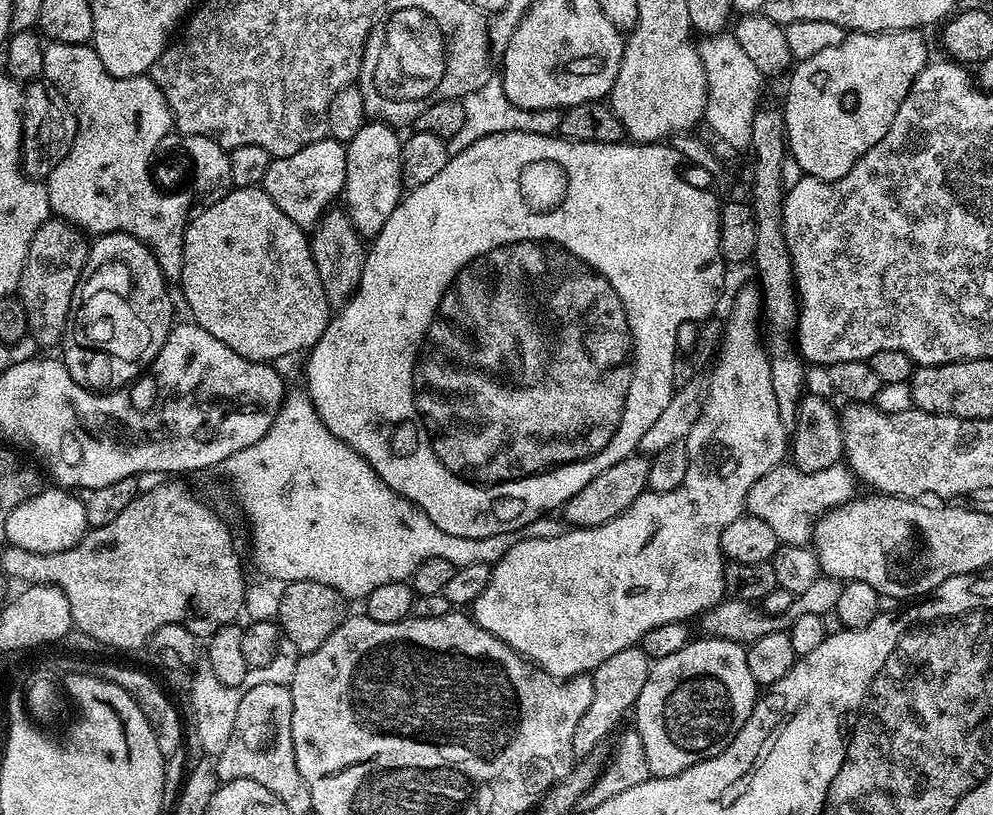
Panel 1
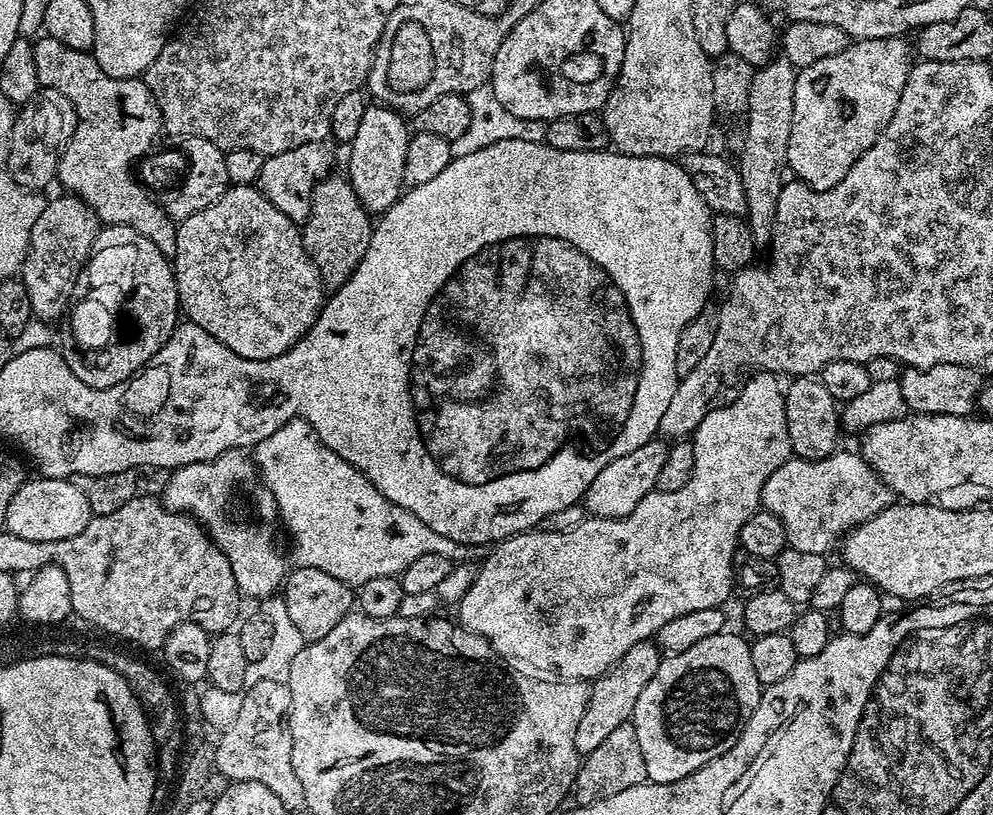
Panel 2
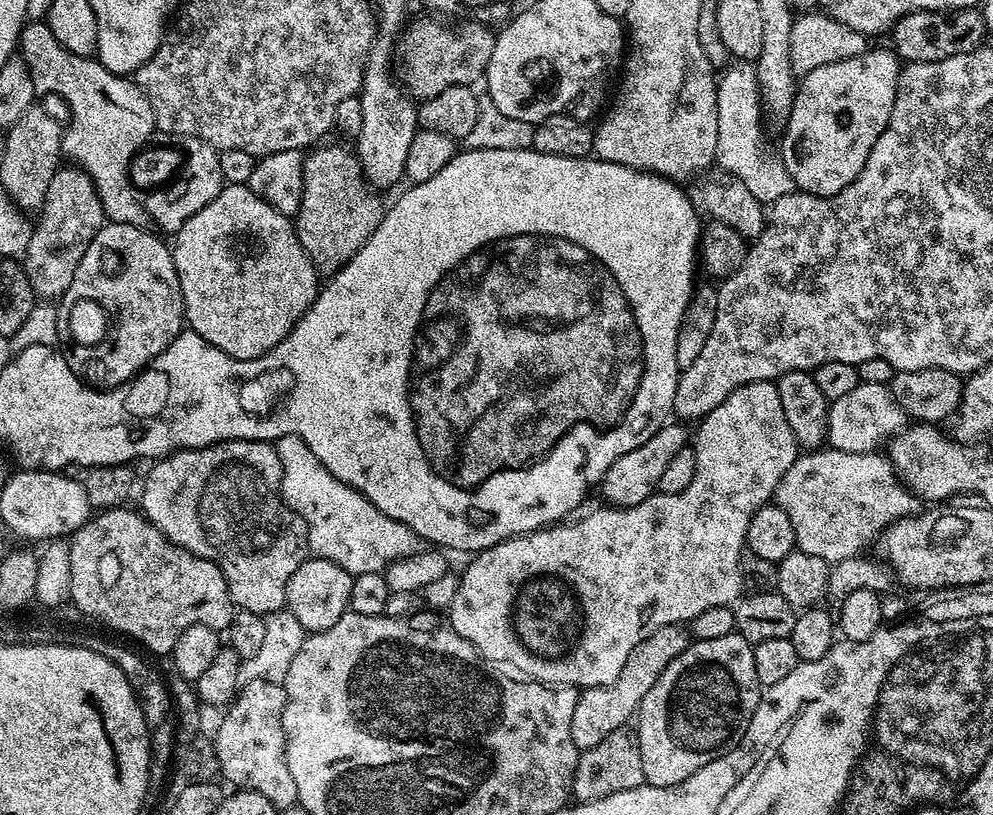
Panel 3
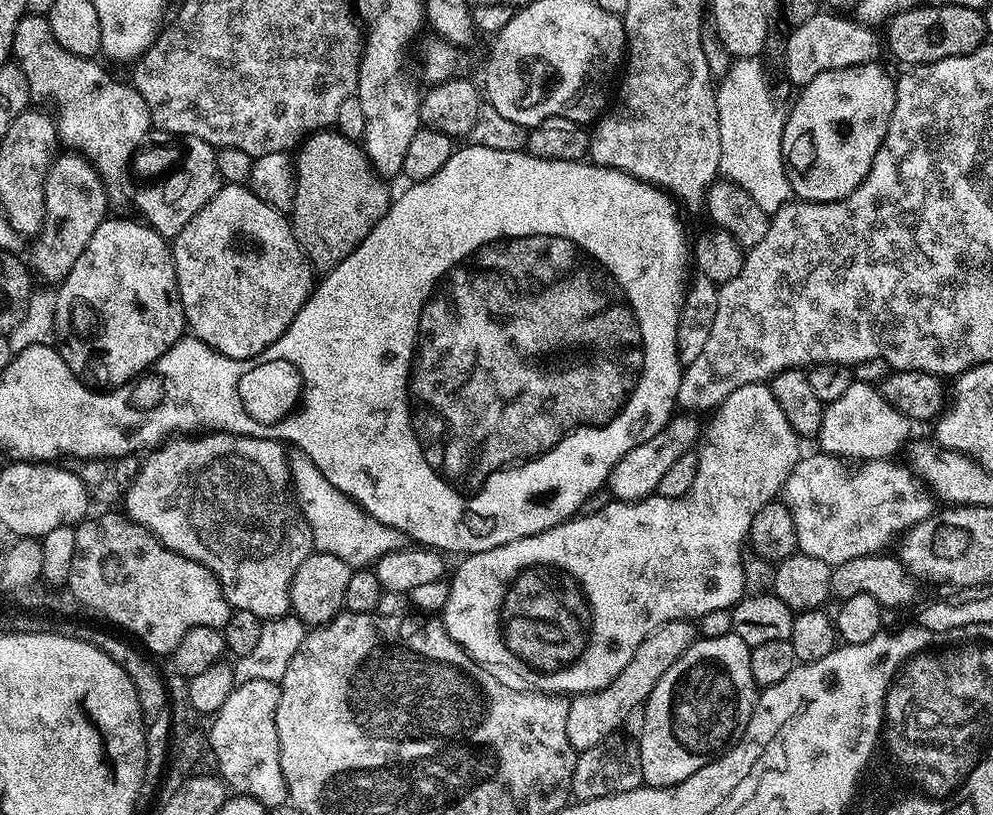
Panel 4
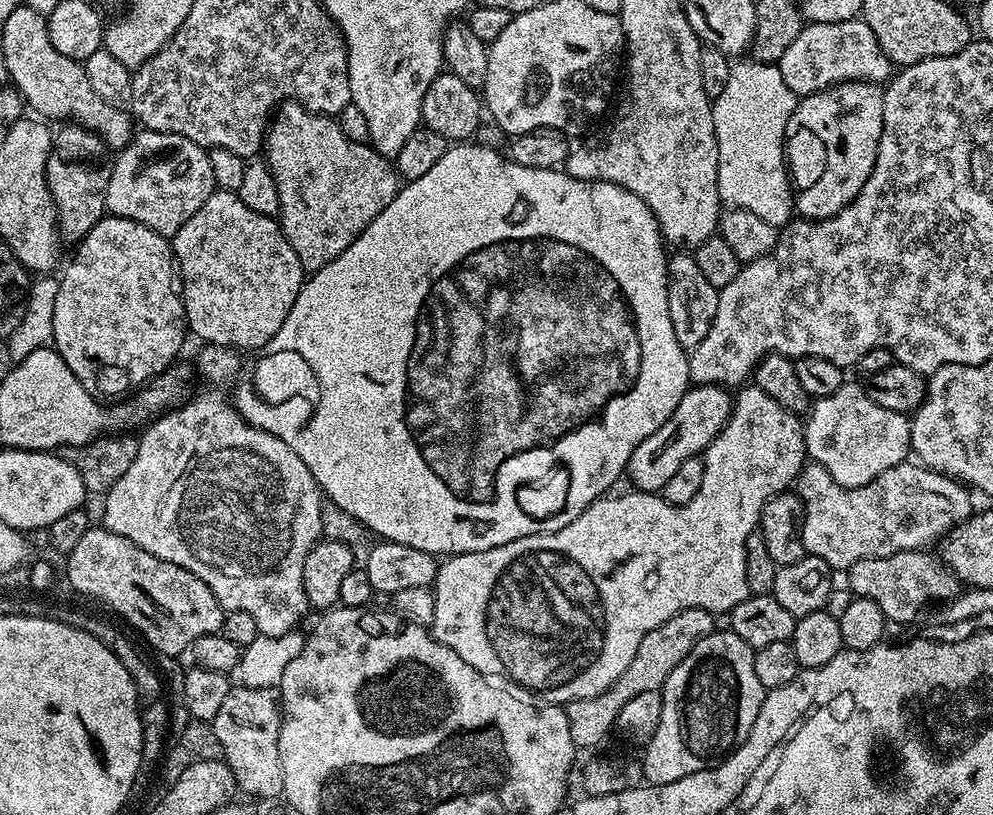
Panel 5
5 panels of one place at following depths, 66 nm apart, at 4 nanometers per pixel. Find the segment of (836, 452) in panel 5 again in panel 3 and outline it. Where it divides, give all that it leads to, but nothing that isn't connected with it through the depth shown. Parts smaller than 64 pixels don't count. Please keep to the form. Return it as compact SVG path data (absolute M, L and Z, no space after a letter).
M860 383L854 386L854 390L850 390L850 394L831 401L828 408L827 443L833 448L847 452L875 452L910 424L902 406L894 402L891 387L887 384Z

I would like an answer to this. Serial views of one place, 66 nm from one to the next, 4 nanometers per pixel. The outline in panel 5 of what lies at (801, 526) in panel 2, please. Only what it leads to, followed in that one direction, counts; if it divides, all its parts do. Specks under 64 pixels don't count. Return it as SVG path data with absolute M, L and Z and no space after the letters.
M905 462L894 466L890 470L886 470L886 474L878 474L878 478L874 478L874 482L866 482L866 486L858 486L857 488L843 488L838 486L838 482L834 482L834 478L830 476L828 471L821 464L805 463L799 477L794 485L794 491L804 504L804 525L802 526L802 542L804 543L804 551L809 556L817 556L822 558L822 562L826 562L833 570L846 570L854 562L858 562L862 558L878 558L879 556L889 556L890 554L898 554L899 552L914 552L928 546L928 543L939 541L944 533L949 532L951 528L956 527L963 520L973 515L972 500L969 489L961 484L959 480L953 480L951 476L943 476L941 472L933 472L931 468L925 468L919 462Z

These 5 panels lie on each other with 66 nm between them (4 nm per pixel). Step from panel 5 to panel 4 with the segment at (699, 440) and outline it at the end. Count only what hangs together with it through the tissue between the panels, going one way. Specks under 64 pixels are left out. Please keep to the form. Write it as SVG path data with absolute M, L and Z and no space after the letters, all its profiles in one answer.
M673 415L672 419L666 422L666 426L662 430L658 430L658 434L654 434L654 438L634 446L634 450L627 452L616 463L614 470L608 475L606 485L613 492L615 499L629 502L645 500L646 497L655 493L658 482L662 482L662 478L666 475L666 470L670 470L670 466L674 462L678 462L678 458L682 458L682 454L693 451L701 439L702 424L699 424L692 416L695 415Z

